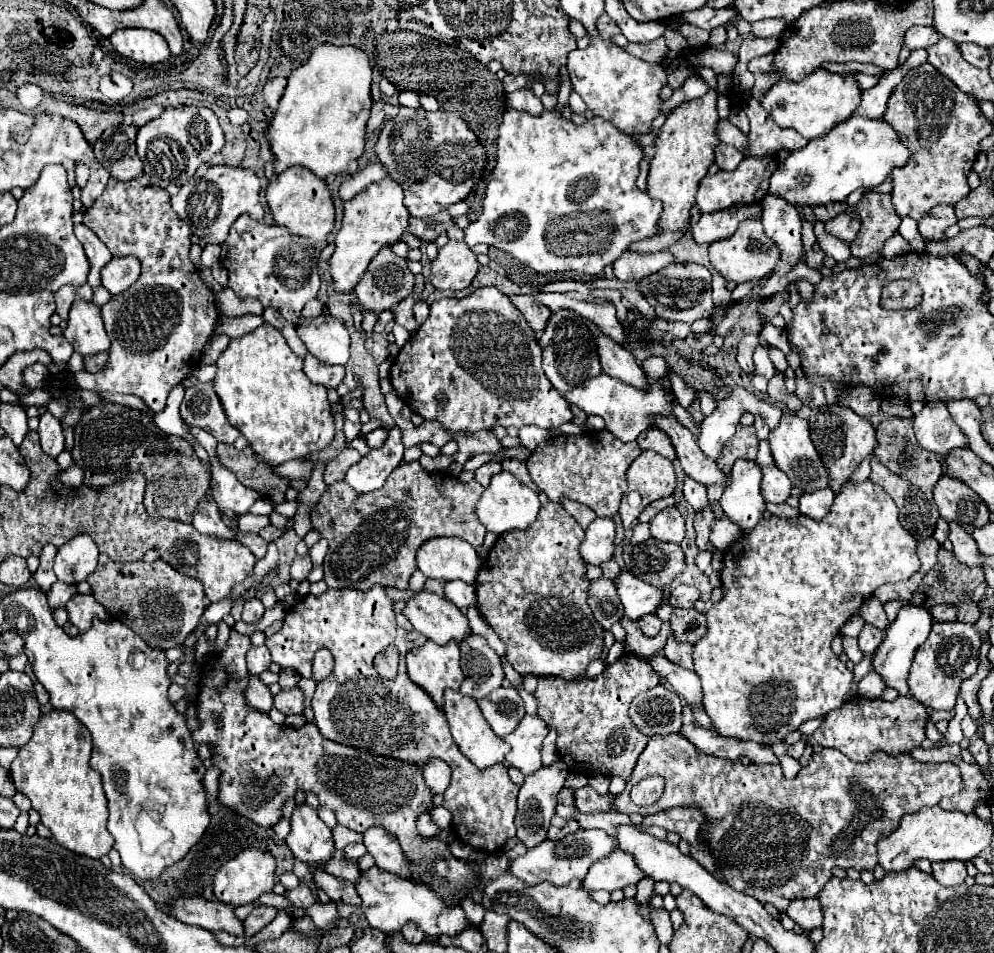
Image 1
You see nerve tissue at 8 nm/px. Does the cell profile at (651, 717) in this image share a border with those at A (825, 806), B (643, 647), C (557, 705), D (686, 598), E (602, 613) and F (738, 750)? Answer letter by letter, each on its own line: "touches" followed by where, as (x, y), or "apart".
A: touches (663, 734)
B: apart
C: touches (629, 707)
D: apart
E: apart
F: touches (681, 720)

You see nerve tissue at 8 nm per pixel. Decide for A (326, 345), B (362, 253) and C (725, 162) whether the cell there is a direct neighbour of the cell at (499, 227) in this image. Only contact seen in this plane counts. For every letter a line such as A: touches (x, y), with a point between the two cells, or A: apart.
A: apart
B: apart
C: apart

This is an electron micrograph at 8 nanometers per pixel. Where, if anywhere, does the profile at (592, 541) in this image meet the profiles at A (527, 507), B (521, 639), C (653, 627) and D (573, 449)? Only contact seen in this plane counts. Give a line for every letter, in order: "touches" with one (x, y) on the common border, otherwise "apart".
A: apart
B: touches (578, 548)
C: apart
D: touches (604, 517)

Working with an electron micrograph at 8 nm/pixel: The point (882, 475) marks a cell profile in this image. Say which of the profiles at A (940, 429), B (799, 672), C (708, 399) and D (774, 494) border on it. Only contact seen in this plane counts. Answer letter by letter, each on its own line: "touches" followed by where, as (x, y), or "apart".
A: touches (920, 444)
B: touches (895, 506)
C: apart
D: apart

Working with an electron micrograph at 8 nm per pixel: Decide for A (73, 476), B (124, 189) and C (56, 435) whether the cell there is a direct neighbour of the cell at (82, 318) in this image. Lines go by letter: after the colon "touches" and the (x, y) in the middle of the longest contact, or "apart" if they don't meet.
A: apart
B: touches (105, 329)
C: apart

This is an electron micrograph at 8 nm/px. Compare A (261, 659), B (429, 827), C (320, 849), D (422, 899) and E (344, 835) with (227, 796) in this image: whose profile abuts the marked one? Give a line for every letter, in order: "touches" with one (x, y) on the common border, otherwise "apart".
A: touches (246, 662)
B: touches (416, 826)
C: touches (292, 812)
D: touches (434, 892)
E: touches (350, 828)

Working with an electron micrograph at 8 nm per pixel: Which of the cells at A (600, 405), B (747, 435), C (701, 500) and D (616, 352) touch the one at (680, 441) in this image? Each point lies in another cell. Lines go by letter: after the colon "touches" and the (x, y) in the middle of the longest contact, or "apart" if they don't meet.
A: touches (660, 416)
B: touches (720, 468)
C: touches (697, 481)
D: apart

